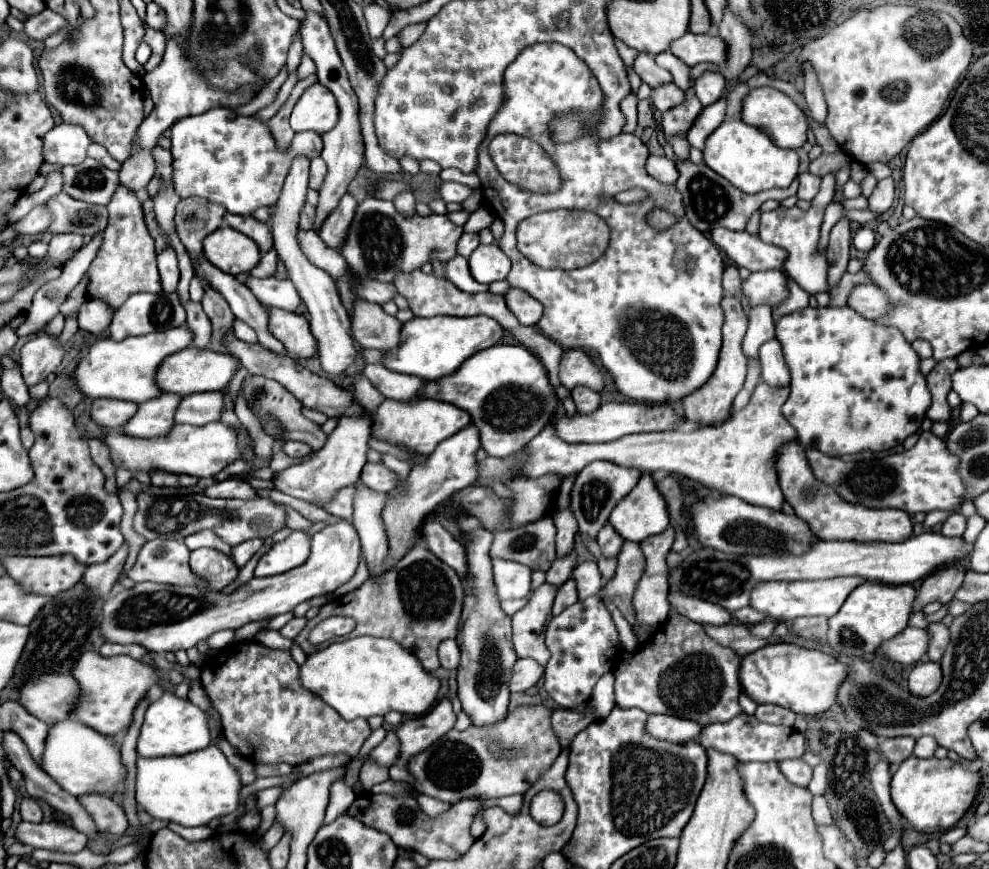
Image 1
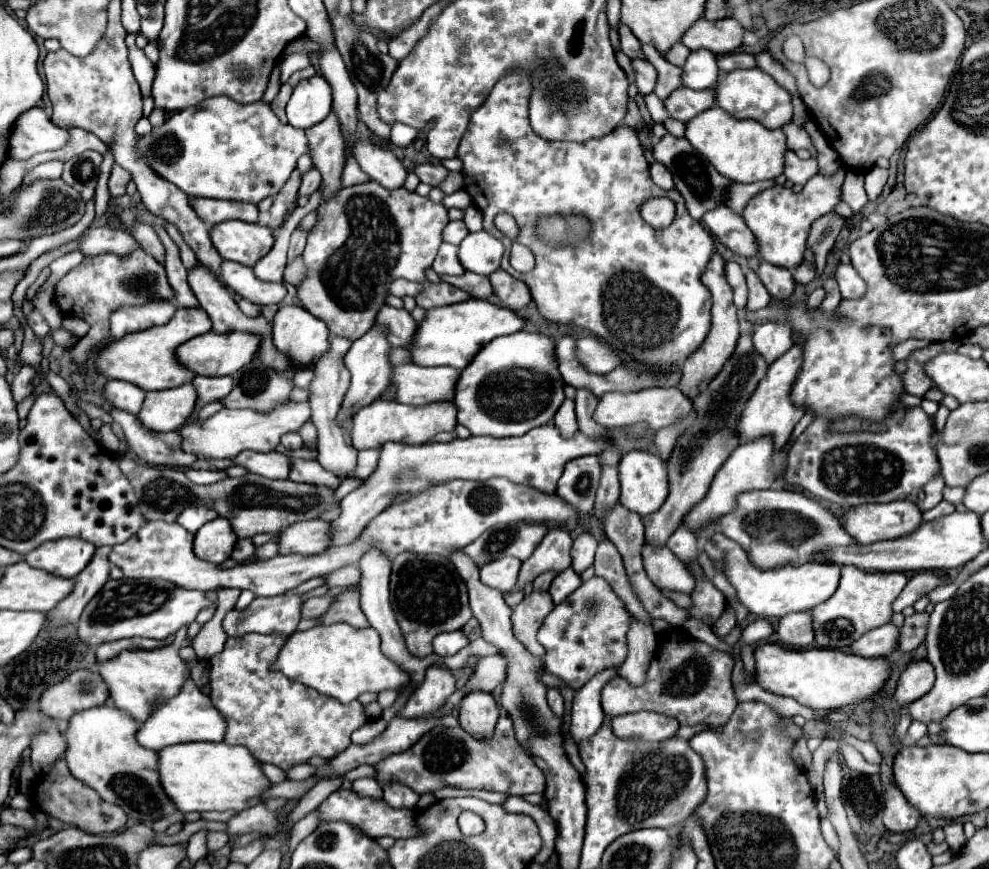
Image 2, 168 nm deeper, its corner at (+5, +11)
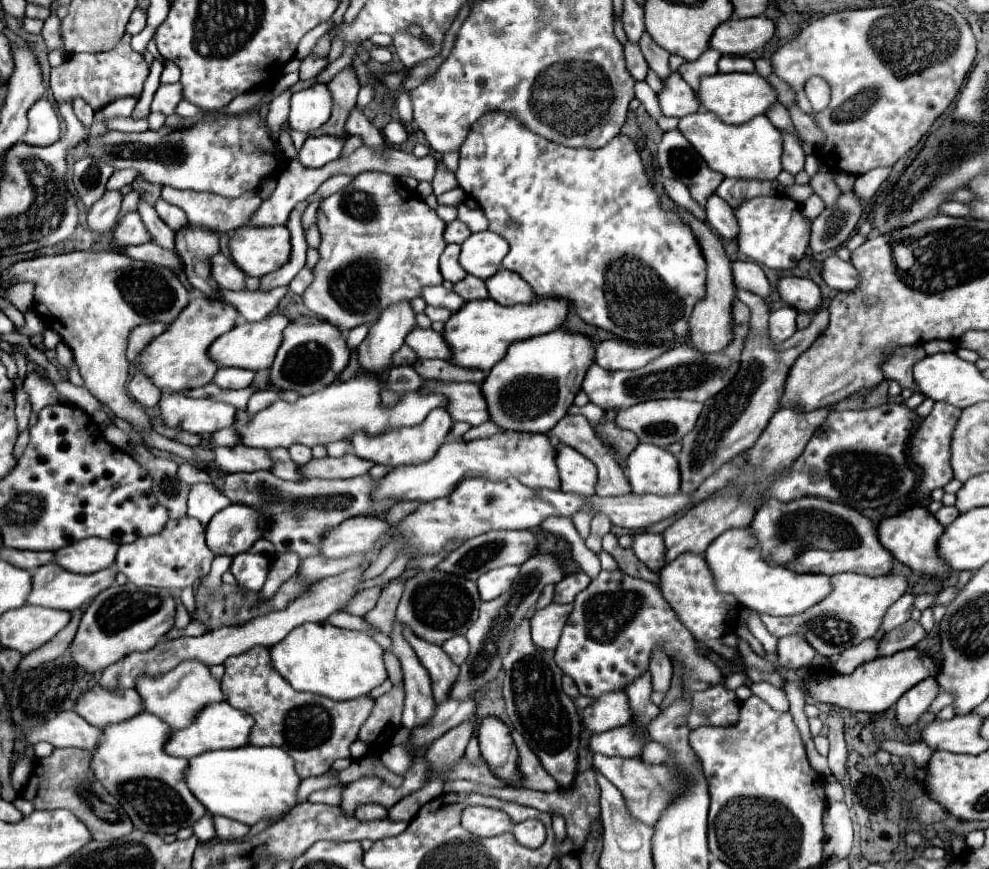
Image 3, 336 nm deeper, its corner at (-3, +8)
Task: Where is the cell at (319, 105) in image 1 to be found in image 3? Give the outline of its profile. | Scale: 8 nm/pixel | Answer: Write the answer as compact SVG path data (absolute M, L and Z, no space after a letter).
M314 82L290 98L290 116L288 124L292 130L310 132L320 128L332 112L332 96L326 84Z

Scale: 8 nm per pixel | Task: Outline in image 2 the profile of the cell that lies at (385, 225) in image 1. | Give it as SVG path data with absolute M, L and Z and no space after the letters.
M376 181L346 187L338 195L320 207L318 223L308 233L304 249L304 261L308 277L298 285L298 297L312 315L322 319L332 335L360 339L374 325L378 309L384 305L388 295L388 283L404 277L410 281L424 281L424 269L432 265L442 245L442 231L450 223L448 209L442 203L434 203L428 197L410 193L404 187L388 191Z

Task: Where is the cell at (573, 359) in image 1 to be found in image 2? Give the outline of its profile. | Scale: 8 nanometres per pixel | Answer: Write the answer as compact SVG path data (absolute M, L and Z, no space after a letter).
M584 337L576 341L576 355L584 369L594 375L610 373L618 363L622 363L622 355L616 353L608 343L598 341L596 337Z

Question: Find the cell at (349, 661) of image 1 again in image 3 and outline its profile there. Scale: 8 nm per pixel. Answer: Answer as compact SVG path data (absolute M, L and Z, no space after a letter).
M322 622L294 628L282 642L270 648L270 662L272 668L300 692L328 696L332 700L352 700L370 694L372 688L386 680L382 654L382 646L366 632L344 630Z

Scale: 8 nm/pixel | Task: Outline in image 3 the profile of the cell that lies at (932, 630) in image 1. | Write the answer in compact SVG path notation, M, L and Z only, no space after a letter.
M908 620L904 626L884 634L878 642L878 656L890 656L906 648L914 648L926 636L920 622Z

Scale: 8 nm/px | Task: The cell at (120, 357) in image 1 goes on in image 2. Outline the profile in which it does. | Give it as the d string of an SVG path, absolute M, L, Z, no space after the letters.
M178 309L176 315L166 325L154 325L144 331L128 333L104 345L94 359L94 367L106 379L120 379L120 381L136 383L136 387L144 391L160 391L160 389L178 387L186 381L192 381L194 375L186 367L176 363L174 349L196 335L208 333L210 327L212 325L204 309Z

